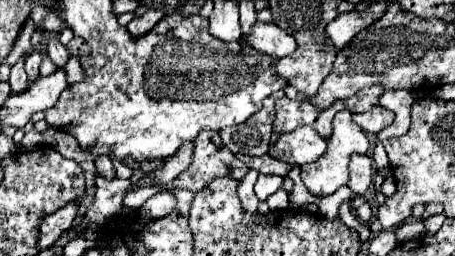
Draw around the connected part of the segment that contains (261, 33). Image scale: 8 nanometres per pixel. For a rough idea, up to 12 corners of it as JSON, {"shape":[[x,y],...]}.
{"shape":[[257,21],[245,43],[261,53],[287,57],[295,39],[275,23]]}

